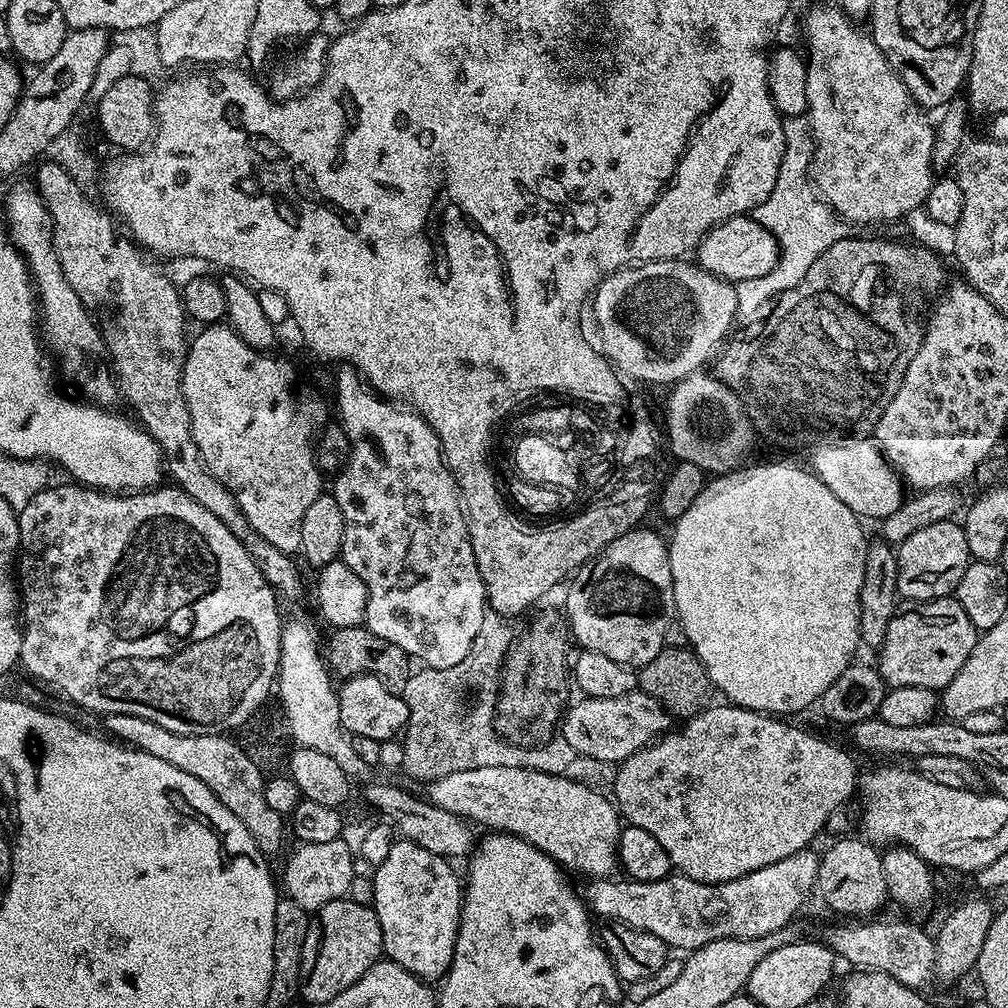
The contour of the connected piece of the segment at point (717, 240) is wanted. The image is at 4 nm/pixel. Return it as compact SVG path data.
M745 214L732 216L721 224L714 225L700 240L694 256L700 267L710 274L721 276L729 282L737 282L770 274L770 270L774 270L774 266L780 261L780 244L774 234L766 230L766 226L752 219L751 215Z

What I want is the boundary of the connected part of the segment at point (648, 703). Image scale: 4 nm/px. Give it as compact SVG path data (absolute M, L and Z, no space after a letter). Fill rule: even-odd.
M642 691L622 694L622 698L594 698L584 696L565 711L562 721L562 735L573 748L575 755L589 756L604 764L619 765L621 760L630 758L638 750L660 739L669 731L670 713L650 694Z

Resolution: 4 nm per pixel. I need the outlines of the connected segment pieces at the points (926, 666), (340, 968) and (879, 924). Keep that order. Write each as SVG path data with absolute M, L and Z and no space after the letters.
M952 596L937 600L921 600L897 611L890 622L886 638L880 643L878 667L888 688L926 686L943 690L962 670L962 662L970 658L978 639L976 627L970 622L966 610Z
M347 898L326 902L326 906L311 917L306 942L302 946L299 999L323 1006L330 1002L330 998L338 998L346 986L354 986L354 982L381 959L383 951L382 926L375 908Z
M872 918L869 919L867 922L838 922L842 924L836 924L833 928L828 928L824 932L824 936L822 936L823 943L827 944L828 949L831 952L836 953L837 957L841 961L844 960L848 964L853 964L851 967L856 970L867 970L870 972L881 972L882 974L890 974L890 978L898 978L898 982L902 982L906 986L910 986L911 988L915 988L917 990L924 990L927 989L928 983L933 983L934 980L934 973L936 971L936 942L935 939L931 935L928 936L926 933L923 932L922 929L919 928L916 924L907 924L904 920L876 920L880 918Z

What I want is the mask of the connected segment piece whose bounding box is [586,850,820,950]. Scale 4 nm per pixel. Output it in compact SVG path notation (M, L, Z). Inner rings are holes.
M805 850L721 884L698 882L679 874L670 874L658 882L596 878L590 883L588 896L586 892L586 903L597 917L620 920L638 930L658 934L669 949L693 950L716 939L762 938L782 930L801 915L800 907L817 887L819 870L820 856Z

